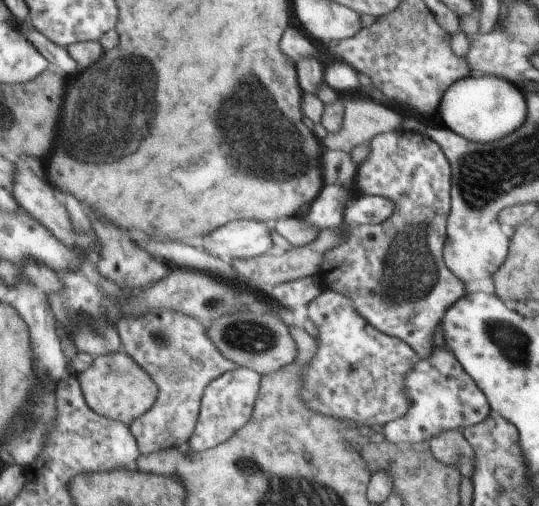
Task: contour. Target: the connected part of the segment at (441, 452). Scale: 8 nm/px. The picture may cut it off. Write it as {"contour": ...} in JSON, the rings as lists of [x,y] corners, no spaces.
{"contour":[[[448,430],[447,433],[438,434],[428,442],[434,458],[446,466],[455,466],[462,476],[470,478],[474,474],[474,450],[462,432]]]}

